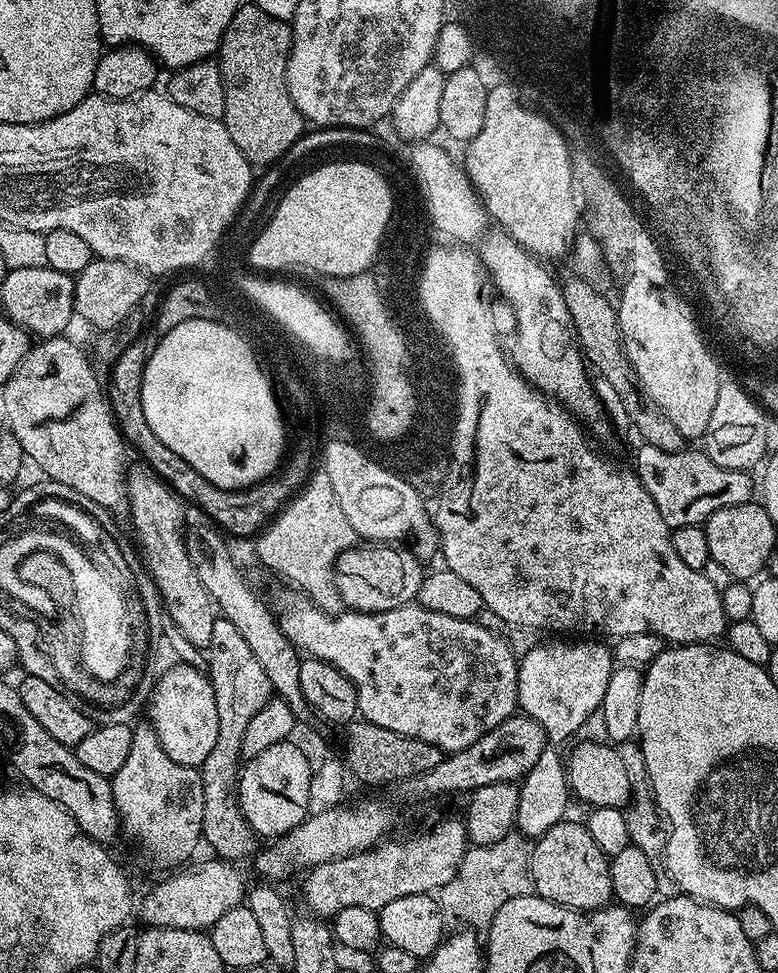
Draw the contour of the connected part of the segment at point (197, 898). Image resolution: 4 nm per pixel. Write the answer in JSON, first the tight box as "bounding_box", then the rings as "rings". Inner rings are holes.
{"bounding_box":[138,859,246,930],"rings":[[[211,859],[173,871],[176,873],[169,880],[154,885],[141,900],[139,897],[138,916],[140,912],[141,925],[149,928],[208,930],[214,922],[218,922],[218,918],[222,918],[222,914],[226,914],[226,910],[241,907],[246,900],[246,887],[243,874],[236,869],[239,867],[226,860]]]}

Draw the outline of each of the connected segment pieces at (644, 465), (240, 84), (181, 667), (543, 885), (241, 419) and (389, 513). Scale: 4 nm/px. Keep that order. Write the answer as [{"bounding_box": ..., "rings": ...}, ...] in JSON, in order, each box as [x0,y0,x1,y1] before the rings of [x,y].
[{"bounding_box":[634,443,753,529],"rings":[[[641,443],[639,447],[634,471],[644,483],[650,498],[654,498],[658,514],[662,514],[671,529],[691,524],[703,525],[708,516],[714,514],[714,510],[747,504],[753,499],[752,480],[748,477],[751,475],[747,471],[718,466],[700,450],[667,453],[646,443]]]},{"bounding_box":[218,2,306,166],"rings":[[[254,2],[241,3],[230,26],[226,26],[218,49],[218,63],[226,90],[226,106],[222,119],[226,130],[230,130],[230,138],[234,138],[234,146],[242,150],[244,157],[253,166],[272,166],[275,160],[276,163],[283,161],[287,152],[306,132],[304,116],[298,106],[294,106],[294,98],[290,98],[290,90],[286,86],[286,66],[291,49],[291,23],[266,14],[266,10],[258,10]]]},{"bounding_box":[147,663,218,768],"rings":[[[173,663],[169,672],[160,676],[148,700],[147,723],[152,725],[158,742],[174,762],[199,768],[206,762],[218,738],[218,708],[214,706],[214,690],[203,671],[183,663]]]},{"bounding_box":[531,818,613,912],"rings":[[[563,818],[531,845],[532,886],[535,895],[578,912],[595,912],[613,899],[610,858],[590,838],[587,823]]]},{"bounding_box":[142,322,286,488],"rings":[[[182,322],[178,326],[174,326],[174,330],[163,333],[159,337],[156,348],[151,349],[152,357],[144,371],[142,378],[142,410],[146,414],[146,422],[150,422],[150,430],[154,430],[154,434],[158,434],[158,438],[170,450],[174,450],[174,454],[178,454],[178,458],[182,458],[190,466],[194,466],[194,470],[198,470],[198,474],[202,474],[202,478],[206,478],[214,486],[219,488],[249,488],[251,484],[258,484],[261,480],[267,480],[277,468],[280,467],[286,455],[286,443],[284,444],[284,420],[280,417],[280,404],[276,401],[276,396],[272,393],[272,380],[267,380],[265,375],[260,375],[260,371],[253,365],[253,360],[246,358],[246,352],[239,346],[236,336],[232,336],[224,330],[216,332],[214,326],[192,326],[189,322]]]},{"bounding_box":[326,444,437,558],"rings":[[[332,444],[328,448],[326,474],[328,485],[332,488],[332,498],[342,506],[357,537],[364,539],[365,536],[368,542],[404,542],[410,537],[411,547],[417,556],[432,558],[437,555],[432,548],[431,532],[423,512],[420,512],[419,501],[395,477],[367,466],[367,461],[358,452],[348,448],[348,444]]]}]

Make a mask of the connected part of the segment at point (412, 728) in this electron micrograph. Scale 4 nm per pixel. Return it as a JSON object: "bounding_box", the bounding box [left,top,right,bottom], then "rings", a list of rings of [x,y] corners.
{"bounding_box":[274,590,519,754],"rings":[[[296,590],[291,591],[282,593],[276,600],[276,606],[274,604],[274,612],[278,617],[282,634],[305,657],[326,662],[345,675],[356,691],[356,707],[359,715],[363,719],[370,721],[374,726],[382,726],[386,730],[394,730],[403,736],[416,736],[422,742],[430,742],[434,746],[438,746],[441,753],[447,754],[449,752],[457,752],[474,742],[478,742],[478,738],[483,732],[494,730],[494,726],[506,722],[506,718],[510,718],[517,711],[517,700],[519,698],[519,663],[517,653],[512,653],[511,646],[498,633],[491,632],[488,628],[483,628],[480,622],[463,620],[462,618],[450,618],[450,614],[438,614],[434,610],[426,610],[415,602],[404,604],[400,608],[386,610],[385,612],[354,612],[345,610],[337,616],[328,616],[317,608],[307,595],[301,594]]]}

